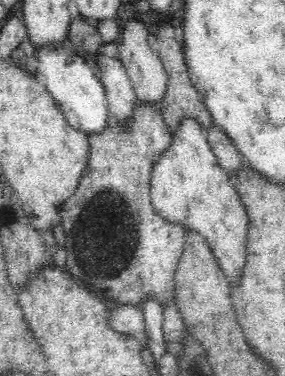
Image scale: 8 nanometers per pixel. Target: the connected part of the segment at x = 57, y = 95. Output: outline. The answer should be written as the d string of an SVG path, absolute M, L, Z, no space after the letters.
M67 40L47 41L34 45L37 56L37 72L47 93L59 104L65 119L83 133L101 132L107 124L108 104L103 83L95 76L86 58L71 49Z

